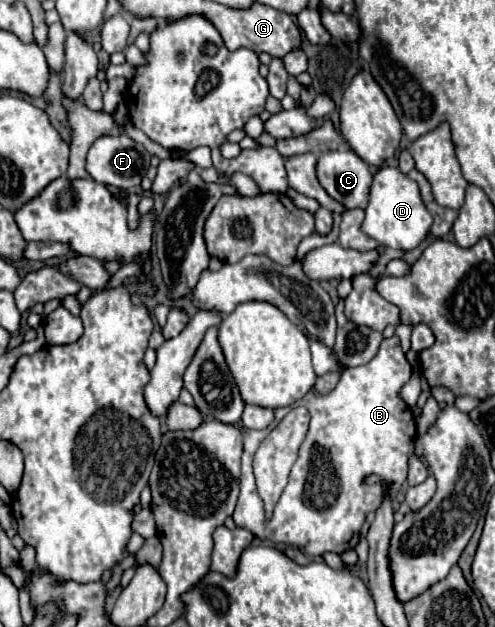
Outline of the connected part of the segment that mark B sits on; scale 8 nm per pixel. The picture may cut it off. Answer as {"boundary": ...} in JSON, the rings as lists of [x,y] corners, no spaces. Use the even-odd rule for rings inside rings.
{"boundary":[[[391,336],[383,340],[377,356],[373,356],[369,364],[343,370],[335,390],[329,394],[315,394],[309,390],[293,404],[309,410],[309,432],[299,448],[283,496],[269,520],[265,518],[263,500],[255,488],[251,462],[261,440],[265,440],[291,408],[275,410],[275,424],[265,430],[245,430],[241,492],[233,512],[235,524],[261,540],[297,546],[309,556],[321,556],[325,552],[343,554],[345,550],[355,548],[367,512],[377,510],[383,500],[383,486],[367,484],[365,478],[377,474],[385,482],[391,482],[395,490],[399,490],[407,478],[407,460],[413,454],[417,426],[413,410],[399,398],[399,388],[409,378],[411,364],[401,350],[399,338]]]}

